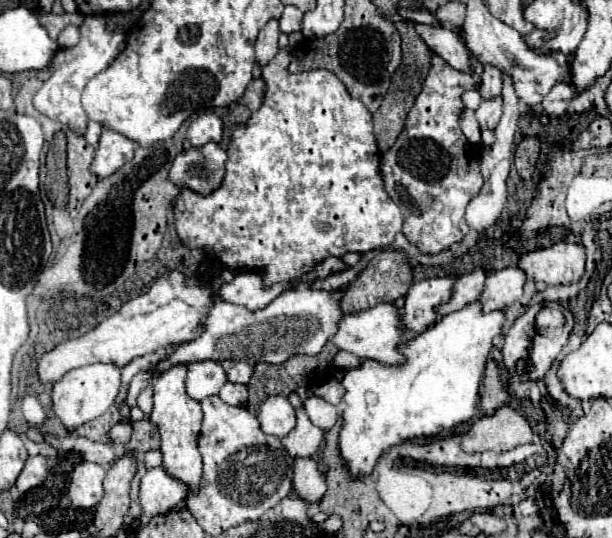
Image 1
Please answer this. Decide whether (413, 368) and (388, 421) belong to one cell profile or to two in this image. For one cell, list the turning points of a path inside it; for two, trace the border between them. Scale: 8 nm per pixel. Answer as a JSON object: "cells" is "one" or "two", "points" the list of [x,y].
{"cells":"one","points":[[403,395]]}

